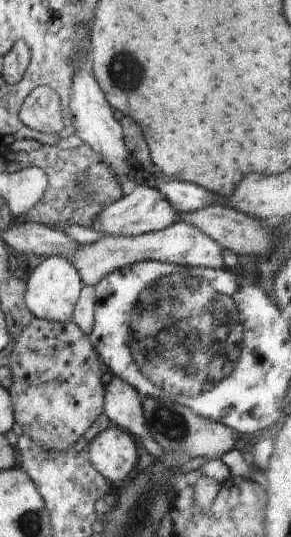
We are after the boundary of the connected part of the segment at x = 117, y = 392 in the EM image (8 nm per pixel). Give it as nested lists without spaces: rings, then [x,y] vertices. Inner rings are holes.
[[[114,376],[106,386],[105,412],[112,425],[126,428],[140,439],[140,444],[153,456],[159,458],[163,455],[164,449],[154,441],[150,435],[148,420],[145,418],[145,409],[142,409],[144,398],[125,379]]]

